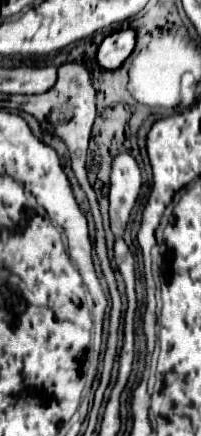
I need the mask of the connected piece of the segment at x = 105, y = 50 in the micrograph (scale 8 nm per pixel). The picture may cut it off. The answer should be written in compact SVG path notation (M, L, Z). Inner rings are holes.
M123 28L111 36L107 36L97 52L97 62L101 68L105 70L115 70L119 68L125 58L129 58L129 54L135 48L135 30L131 28Z

